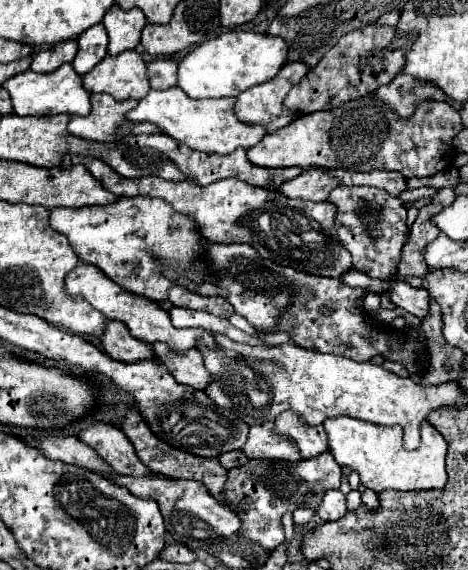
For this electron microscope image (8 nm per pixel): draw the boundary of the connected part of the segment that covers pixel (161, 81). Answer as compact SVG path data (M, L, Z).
M158 58L148 64L148 80L150 88L166 90L176 86L176 60L172 58Z

